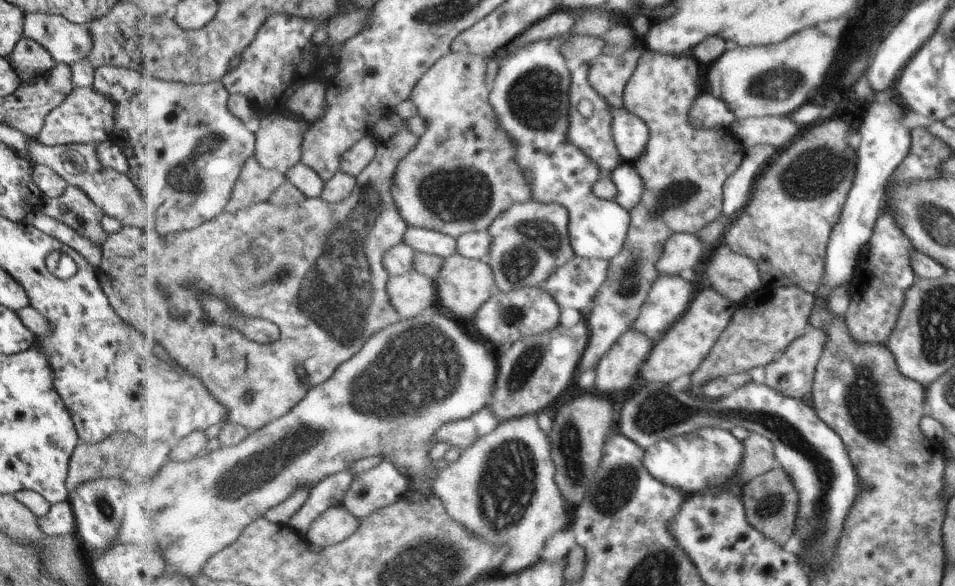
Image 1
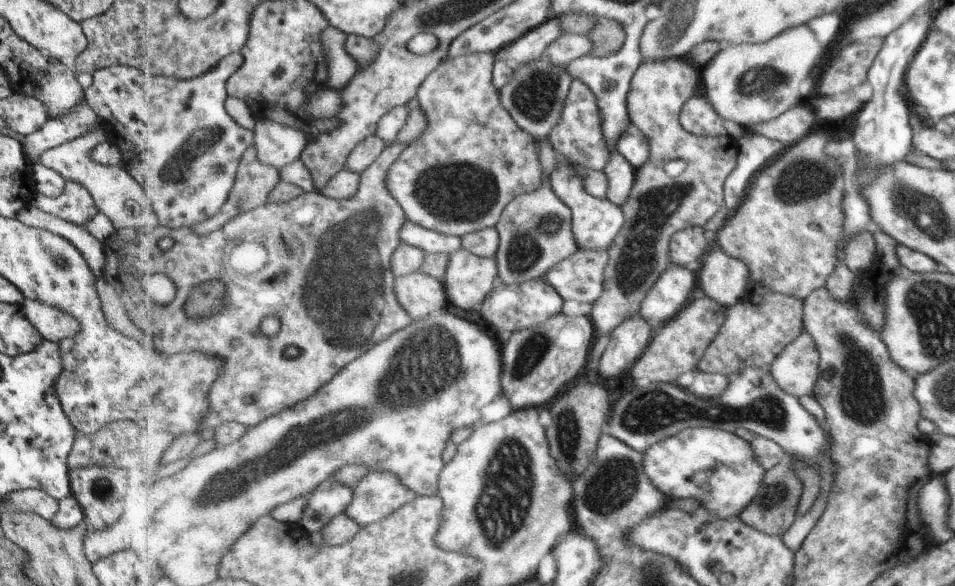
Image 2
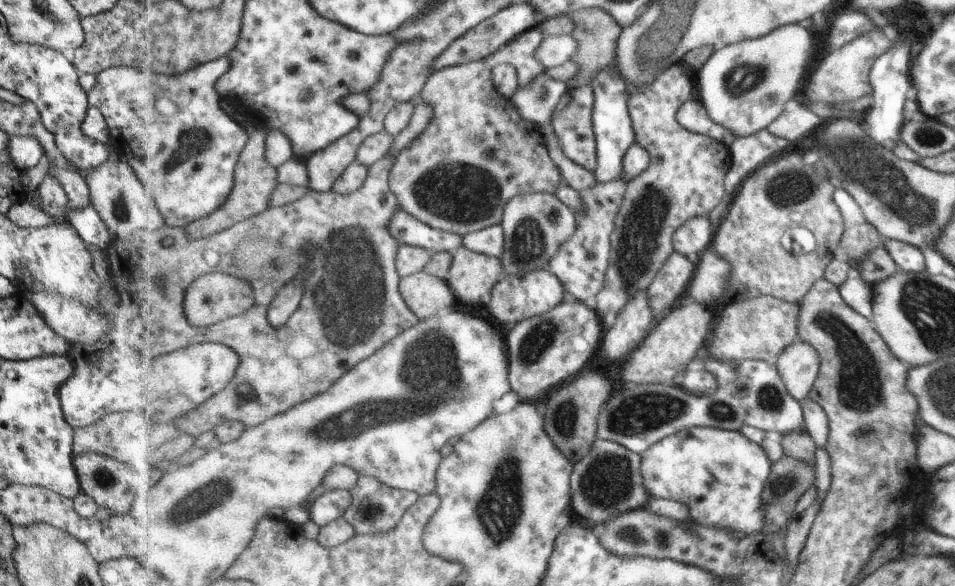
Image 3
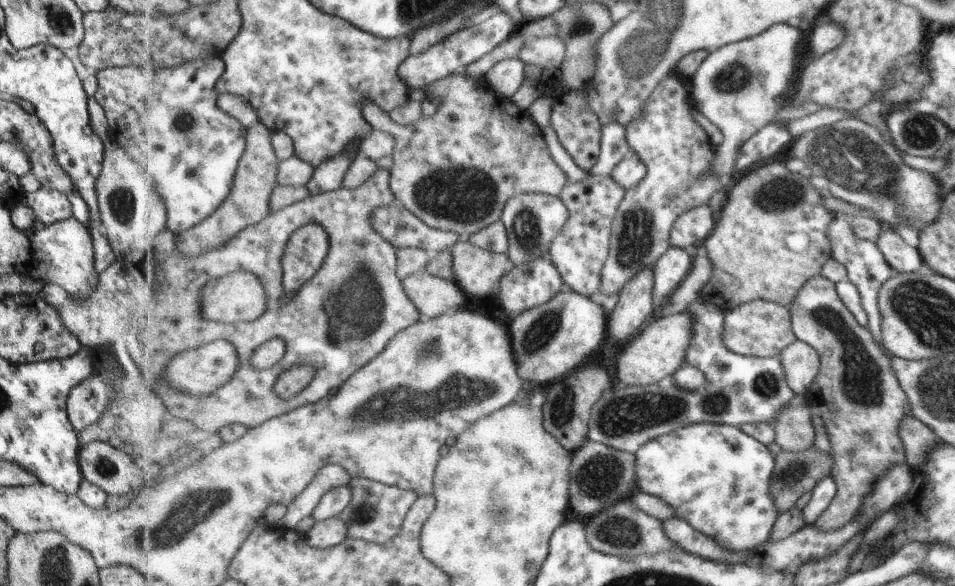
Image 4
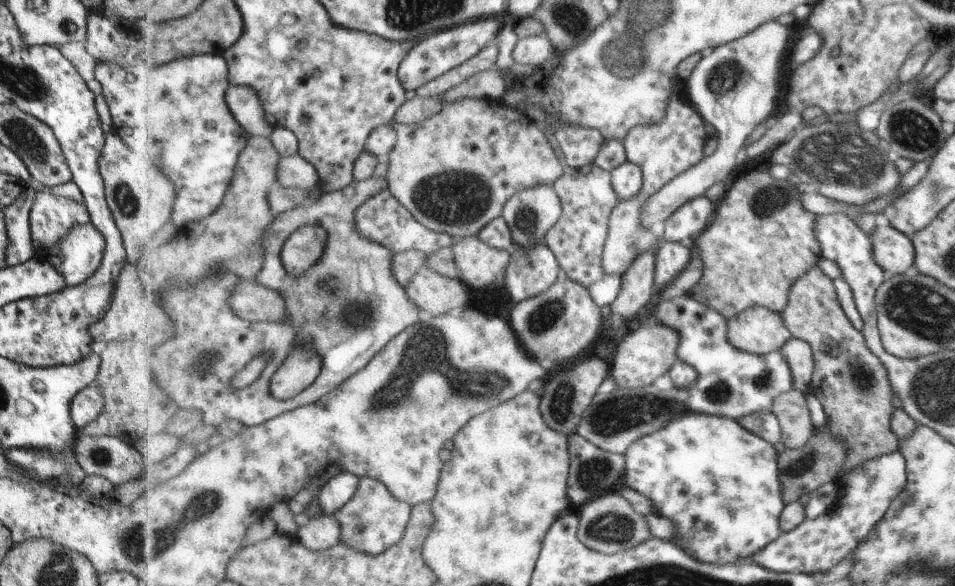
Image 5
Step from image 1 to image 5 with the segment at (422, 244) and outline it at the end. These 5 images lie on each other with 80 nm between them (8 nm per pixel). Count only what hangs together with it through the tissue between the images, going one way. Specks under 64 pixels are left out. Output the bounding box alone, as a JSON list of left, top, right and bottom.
[356,189,455,256]

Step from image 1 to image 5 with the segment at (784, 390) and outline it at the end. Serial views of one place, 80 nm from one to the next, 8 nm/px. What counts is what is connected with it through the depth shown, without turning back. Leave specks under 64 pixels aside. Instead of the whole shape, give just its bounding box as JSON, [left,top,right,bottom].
[780,337,813,394]

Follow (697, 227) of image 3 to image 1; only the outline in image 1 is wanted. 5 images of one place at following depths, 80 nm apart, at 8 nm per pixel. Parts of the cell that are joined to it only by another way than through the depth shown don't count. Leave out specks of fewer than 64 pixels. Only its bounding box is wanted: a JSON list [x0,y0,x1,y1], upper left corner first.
[659,233,705,283]

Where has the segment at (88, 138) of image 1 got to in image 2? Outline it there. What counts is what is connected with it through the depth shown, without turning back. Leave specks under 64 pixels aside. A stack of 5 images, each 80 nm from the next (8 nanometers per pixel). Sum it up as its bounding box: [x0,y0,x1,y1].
[20,100,100,164]

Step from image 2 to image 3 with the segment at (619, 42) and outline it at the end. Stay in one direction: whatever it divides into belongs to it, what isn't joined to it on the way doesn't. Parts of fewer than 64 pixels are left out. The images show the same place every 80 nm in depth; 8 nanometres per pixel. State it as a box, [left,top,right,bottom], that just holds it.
[568,8,621,90]

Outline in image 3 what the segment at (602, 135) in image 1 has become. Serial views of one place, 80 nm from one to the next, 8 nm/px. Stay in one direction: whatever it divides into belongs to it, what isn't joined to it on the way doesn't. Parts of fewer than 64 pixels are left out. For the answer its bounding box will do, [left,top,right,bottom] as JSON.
[549,85,598,172]

